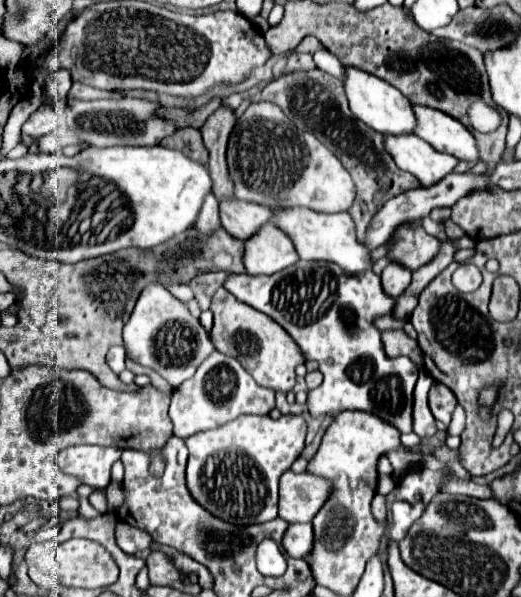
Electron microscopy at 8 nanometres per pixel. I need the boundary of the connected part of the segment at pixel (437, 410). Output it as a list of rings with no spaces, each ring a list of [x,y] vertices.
[[[438,382],[432,384],[432,388],[428,392],[428,406],[438,422],[448,426],[456,405],[457,399],[450,388],[446,388],[444,384],[438,384]]]

